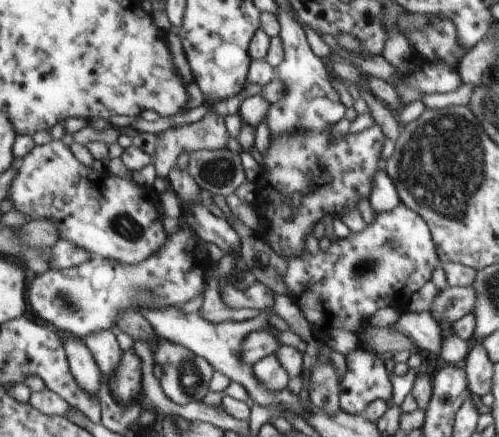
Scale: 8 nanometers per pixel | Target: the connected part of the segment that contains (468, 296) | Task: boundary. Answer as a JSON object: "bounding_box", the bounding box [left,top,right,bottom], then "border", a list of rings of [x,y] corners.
{"bounding_box":[429,286,478,324],"border":[[[448,286],[435,295],[429,312],[438,323],[453,324],[474,311],[476,299],[478,297],[476,297],[474,287]]]}

